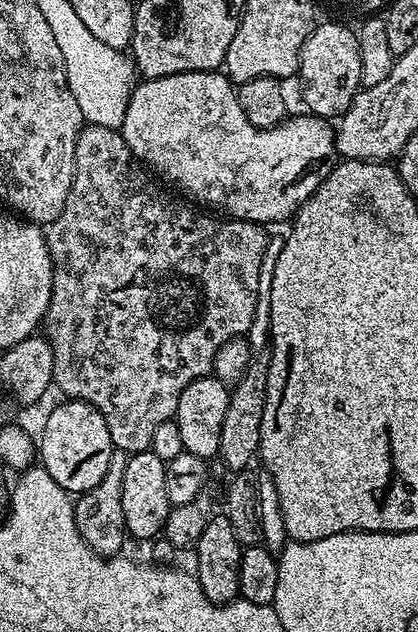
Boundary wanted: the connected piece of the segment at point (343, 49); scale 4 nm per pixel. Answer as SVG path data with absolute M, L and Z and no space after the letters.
M319 24L302 48L297 76L302 77L302 97L311 114L323 119L338 119L348 111L354 96L362 89L358 34L346 25Z

